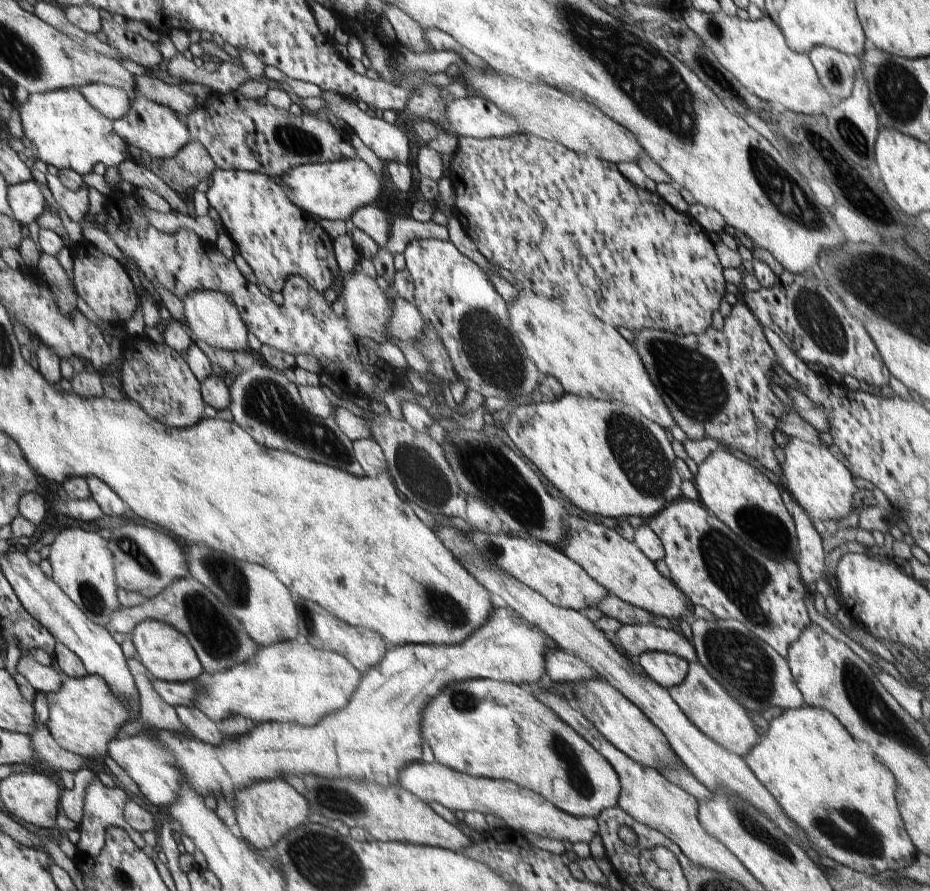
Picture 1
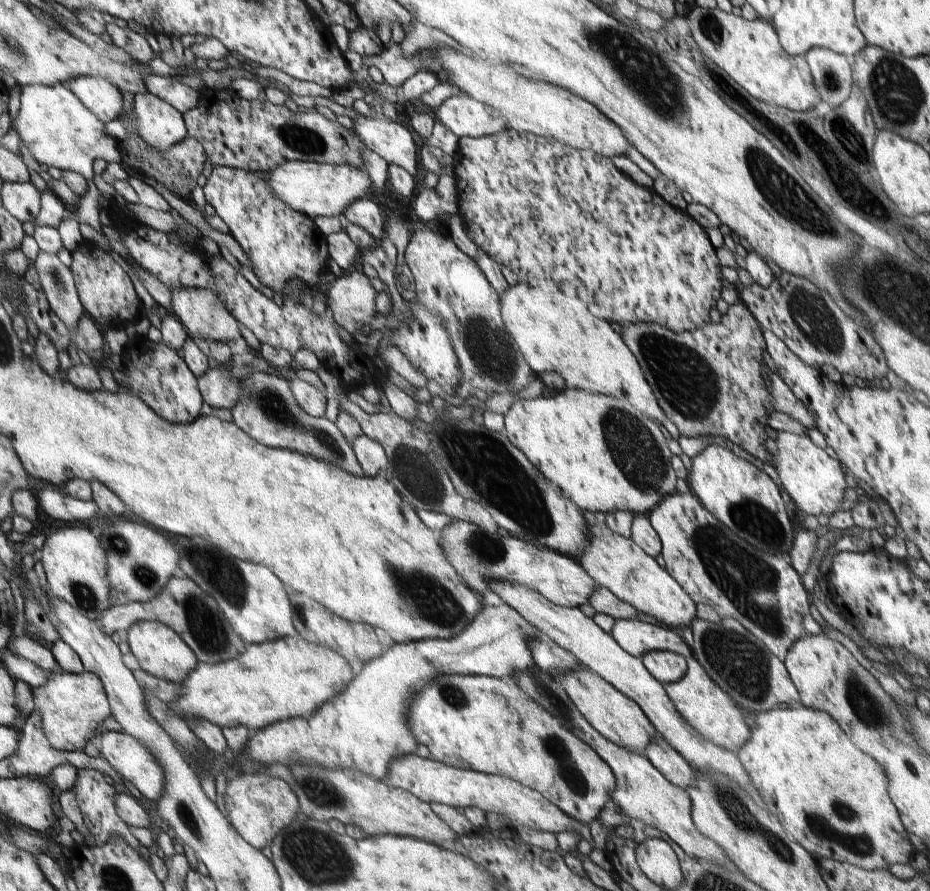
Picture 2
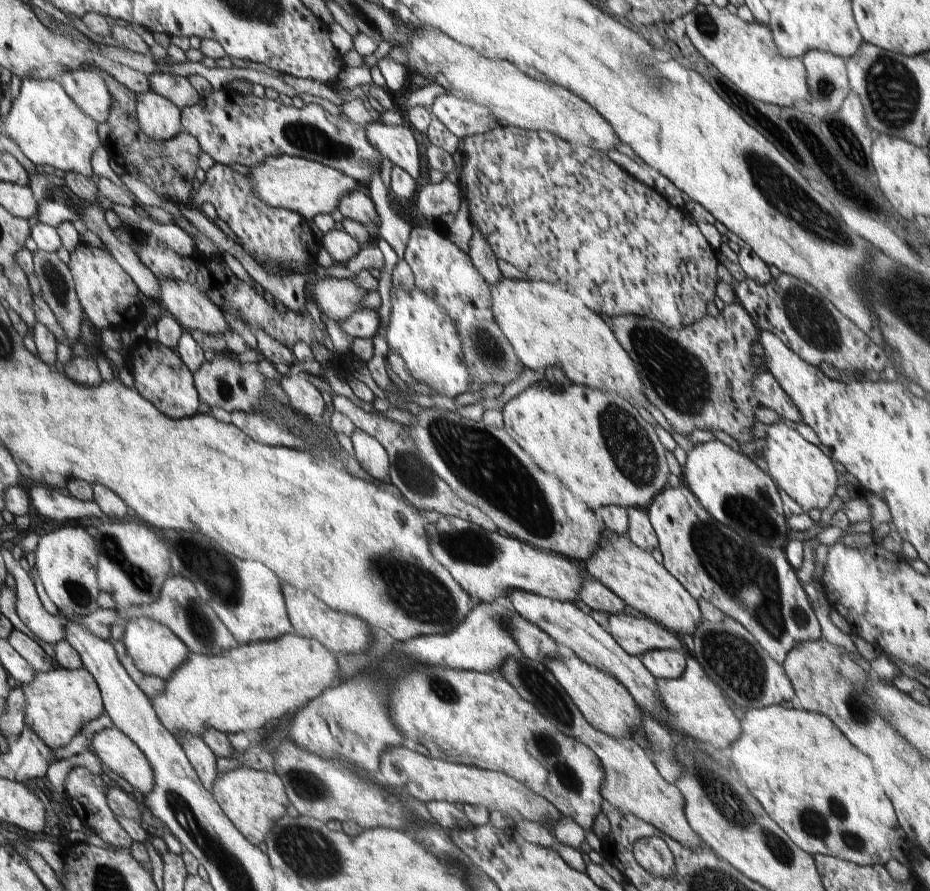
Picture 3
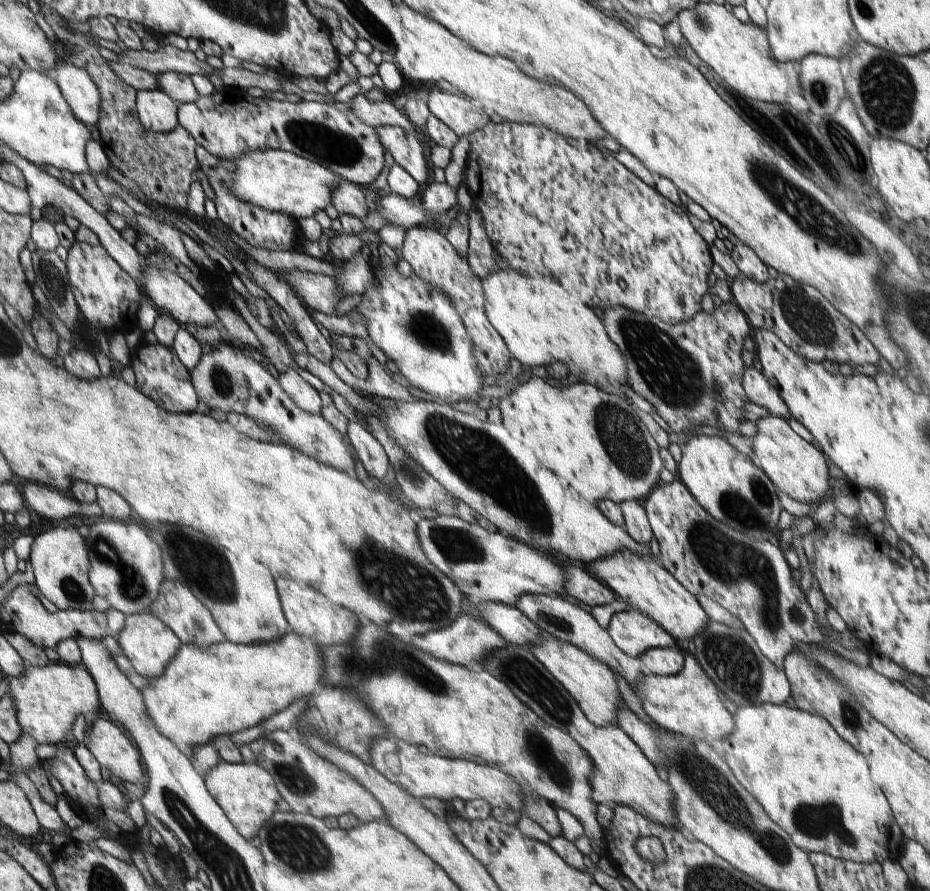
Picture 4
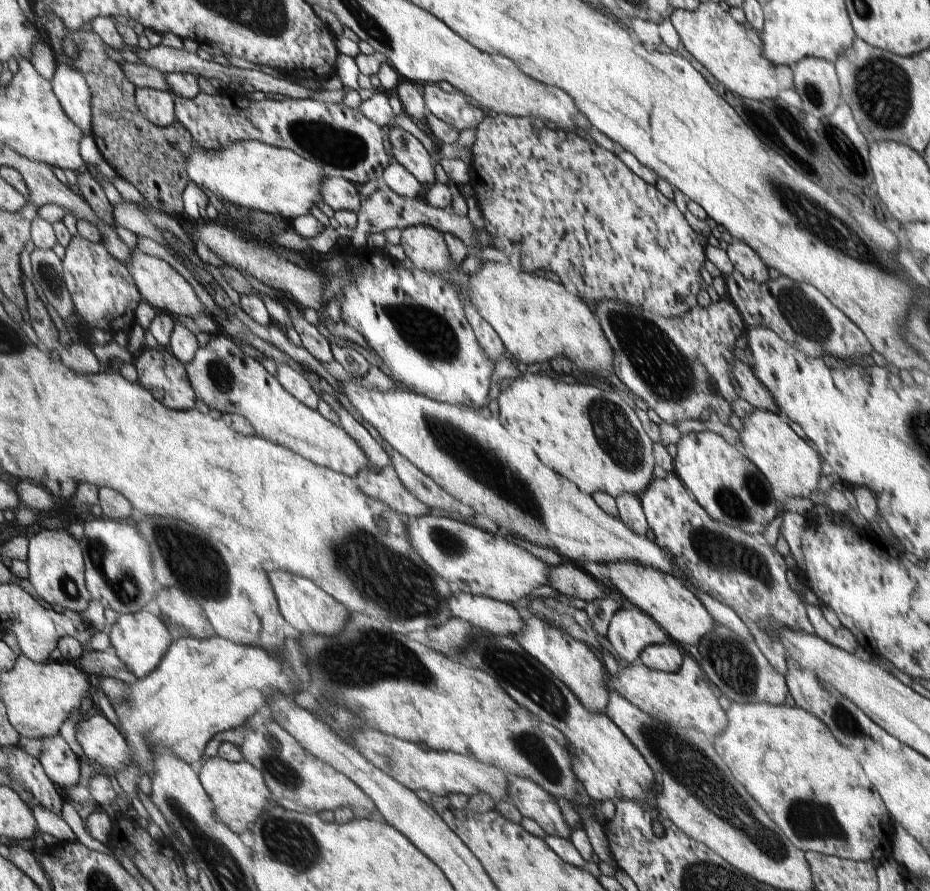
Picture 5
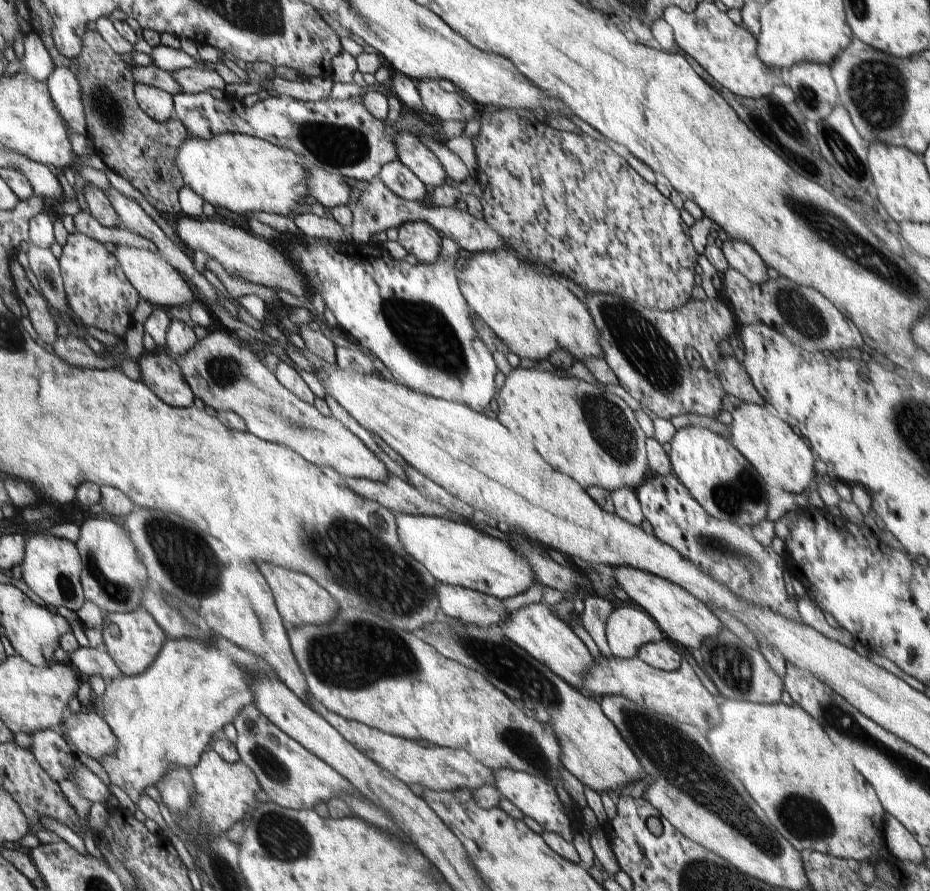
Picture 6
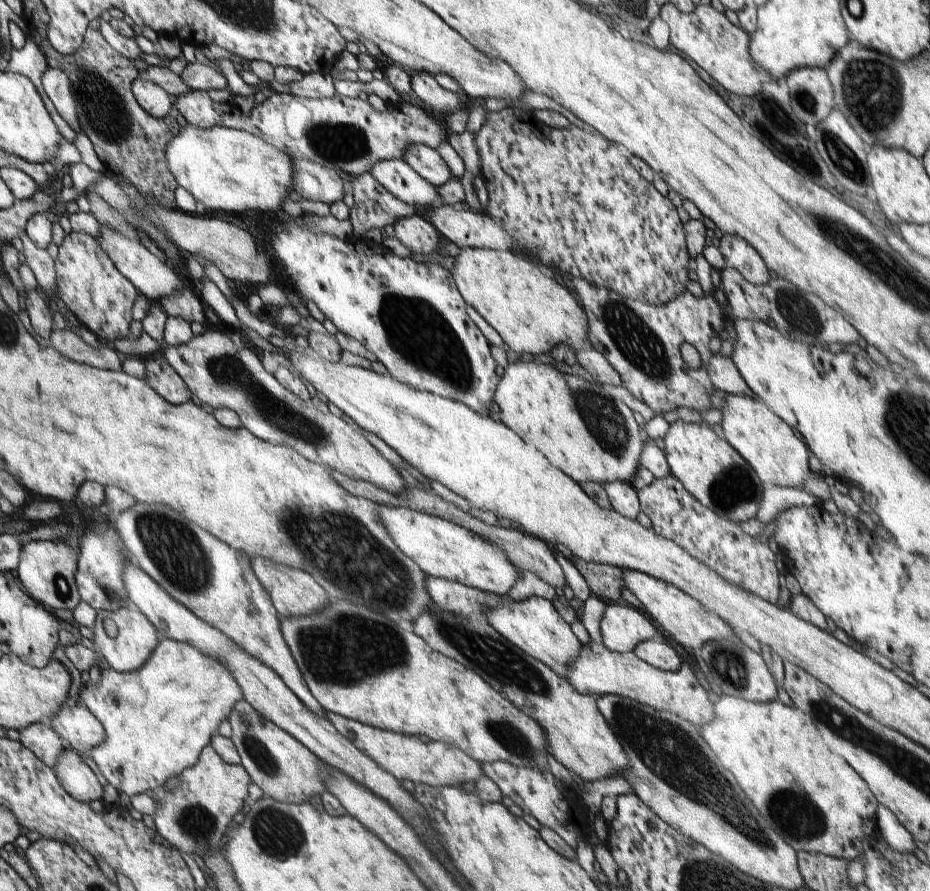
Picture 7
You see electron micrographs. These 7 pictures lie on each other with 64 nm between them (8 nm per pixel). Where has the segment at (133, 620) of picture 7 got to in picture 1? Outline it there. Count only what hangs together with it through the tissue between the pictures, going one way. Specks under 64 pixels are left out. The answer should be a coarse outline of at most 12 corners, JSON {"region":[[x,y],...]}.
{"region":[[165,622],[129,636],[147,676],[185,684],[203,670],[187,640]]}

